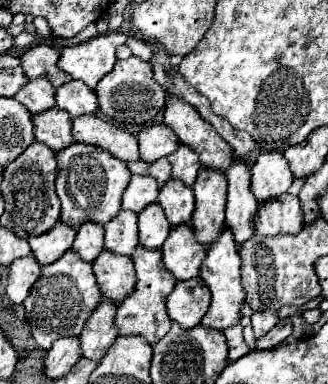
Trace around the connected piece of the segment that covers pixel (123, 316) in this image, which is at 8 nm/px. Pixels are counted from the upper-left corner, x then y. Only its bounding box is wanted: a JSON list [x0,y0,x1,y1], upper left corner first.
[115,246,177,344]

